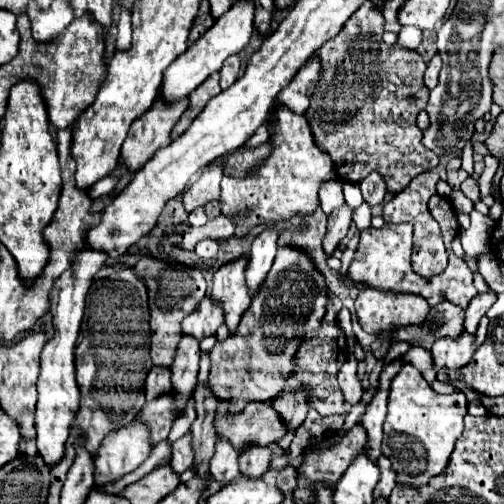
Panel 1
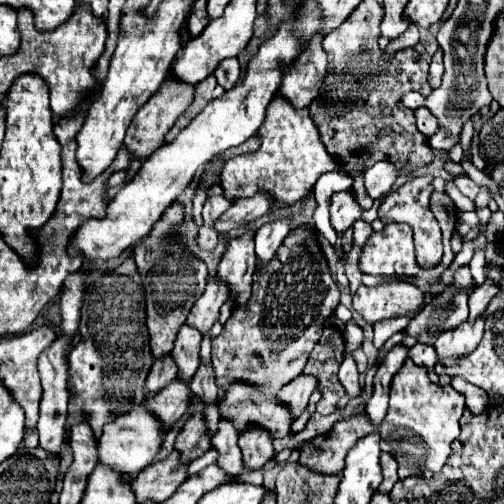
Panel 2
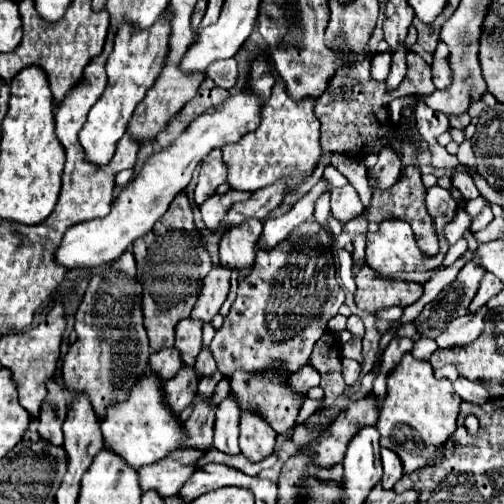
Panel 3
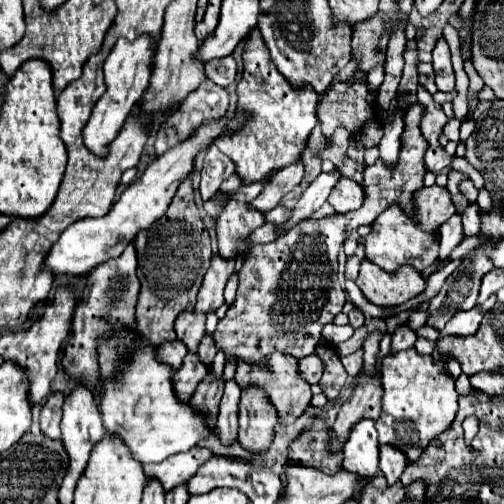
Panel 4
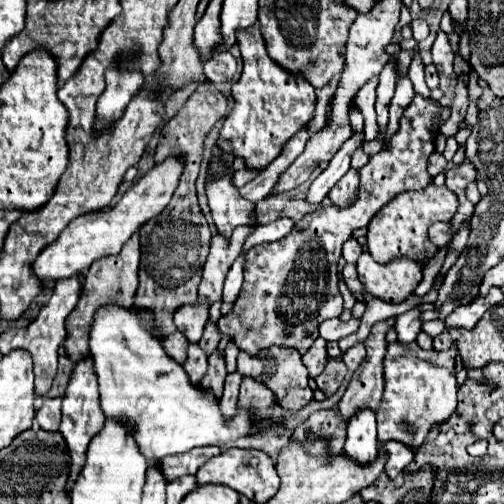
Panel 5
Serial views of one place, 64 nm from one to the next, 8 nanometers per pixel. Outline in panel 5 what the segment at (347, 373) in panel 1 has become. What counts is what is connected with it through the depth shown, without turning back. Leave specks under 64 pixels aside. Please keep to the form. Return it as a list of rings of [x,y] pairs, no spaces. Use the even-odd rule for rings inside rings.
[[[356,344],[354,348],[350,348],[344,356],[342,356],[342,360],[344,360],[344,364],[348,366],[348,370],[356,370],[358,366],[360,366],[360,362],[364,360],[364,356],[366,356],[366,348],[362,346],[362,344]]]

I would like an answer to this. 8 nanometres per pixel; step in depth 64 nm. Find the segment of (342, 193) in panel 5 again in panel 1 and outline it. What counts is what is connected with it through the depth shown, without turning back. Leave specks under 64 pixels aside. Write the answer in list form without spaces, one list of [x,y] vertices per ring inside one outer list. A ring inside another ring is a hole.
[[[342,206],[340,210],[332,212],[332,216],[328,218],[328,230],[322,242],[322,248],[328,256],[332,256],[332,252],[338,248],[340,240],[348,234],[348,226],[352,222],[352,208],[350,206]]]

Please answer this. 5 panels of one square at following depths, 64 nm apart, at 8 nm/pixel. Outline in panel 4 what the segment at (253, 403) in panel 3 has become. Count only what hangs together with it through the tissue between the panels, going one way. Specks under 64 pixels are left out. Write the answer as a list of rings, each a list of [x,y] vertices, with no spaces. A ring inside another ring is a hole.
[[[284,356],[284,360],[280,364],[274,366],[272,362],[272,372],[270,370],[264,370],[262,364],[246,364],[246,362],[238,362],[238,368],[236,368],[236,384],[244,390],[248,388],[248,384],[256,384],[258,388],[264,388],[264,392],[268,392],[274,408],[276,408],[276,414],[278,414],[278,422],[282,426],[286,424],[292,424],[308,406],[310,398],[312,398],[312,392],[310,392],[310,386],[304,384],[304,380],[298,376],[298,362],[290,356]]]

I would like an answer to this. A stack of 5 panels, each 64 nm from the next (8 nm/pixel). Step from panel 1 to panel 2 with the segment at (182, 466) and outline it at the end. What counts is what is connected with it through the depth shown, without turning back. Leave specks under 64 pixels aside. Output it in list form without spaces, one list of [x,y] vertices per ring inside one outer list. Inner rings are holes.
[[[198,412],[180,430],[180,434],[174,442],[174,448],[184,456],[184,460],[192,462],[192,460],[200,458],[208,450],[208,446],[210,446],[210,440],[208,440],[208,434],[204,428],[204,418]]]

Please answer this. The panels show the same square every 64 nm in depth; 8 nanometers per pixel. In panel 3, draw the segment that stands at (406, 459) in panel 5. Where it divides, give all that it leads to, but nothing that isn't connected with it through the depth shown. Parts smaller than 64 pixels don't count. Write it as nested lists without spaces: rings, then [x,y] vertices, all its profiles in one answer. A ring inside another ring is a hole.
[[[382,450],[382,466],[384,466],[384,478],[382,478],[382,488],[392,488],[400,478],[402,478],[402,464],[396,454],[390,450]]]

